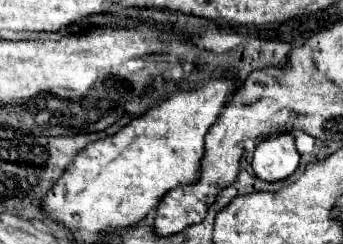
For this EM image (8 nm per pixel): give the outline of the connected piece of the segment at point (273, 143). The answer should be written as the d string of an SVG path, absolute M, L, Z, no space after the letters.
M278 133L258 141L252 159L252 169L258 179L276 183L294 175L298 163L300 163L300 155L296 151L294 137L290 137L288 133Z

